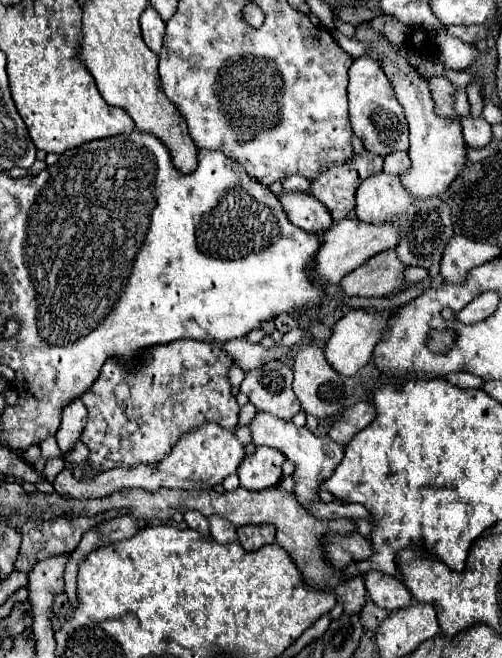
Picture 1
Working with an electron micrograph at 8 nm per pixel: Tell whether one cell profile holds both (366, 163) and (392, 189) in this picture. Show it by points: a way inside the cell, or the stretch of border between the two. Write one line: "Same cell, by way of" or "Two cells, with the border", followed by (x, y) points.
Two cells, with the border (355, 210), (355, 197), (360, 184), (370, 176), (378, 175), (383, 171)

